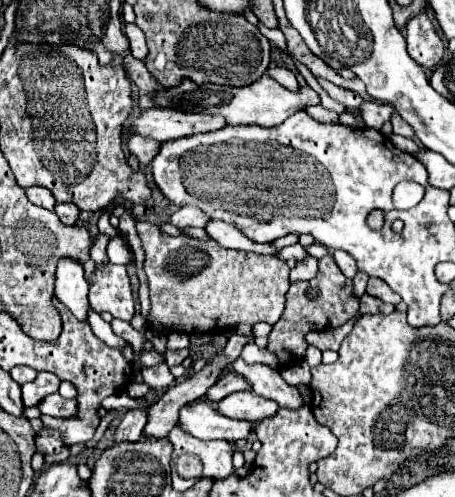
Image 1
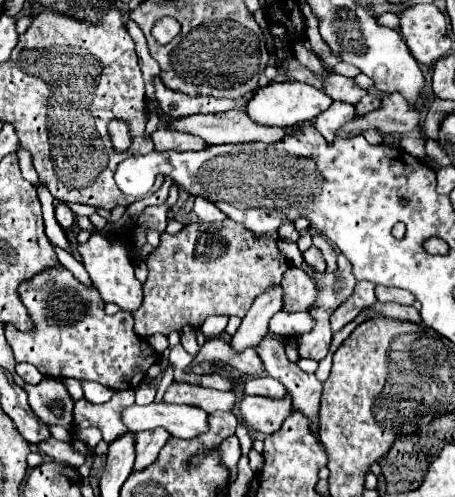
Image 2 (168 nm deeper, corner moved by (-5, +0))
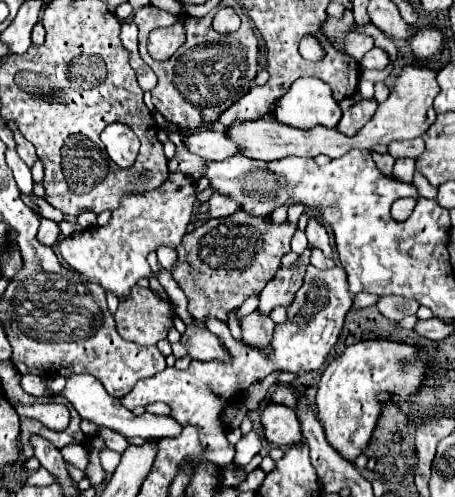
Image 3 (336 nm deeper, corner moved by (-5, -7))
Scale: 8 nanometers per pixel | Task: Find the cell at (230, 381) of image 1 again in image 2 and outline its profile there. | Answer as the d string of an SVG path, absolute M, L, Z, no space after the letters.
M261 377L261 379L251 379L245 383L245 393L247 395L267 395L271 399L281 399L287 395L285 387L273 379L273 377Z

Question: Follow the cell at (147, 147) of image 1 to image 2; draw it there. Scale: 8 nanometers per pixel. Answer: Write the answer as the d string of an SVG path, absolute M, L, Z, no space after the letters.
M157 129L155 133L151 133L151 139L155 143L157 151L199 151L199 149L207 149L207 141L203 141L201 137L191 137L191 133L183 133L183 131L175 131L175 129Z

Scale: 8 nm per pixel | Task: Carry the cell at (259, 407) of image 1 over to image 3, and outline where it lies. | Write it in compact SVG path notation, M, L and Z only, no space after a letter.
M265 404L261 408L261 426L265 440L275 446L291 446L301 442L301 424L293 408L281 404Z

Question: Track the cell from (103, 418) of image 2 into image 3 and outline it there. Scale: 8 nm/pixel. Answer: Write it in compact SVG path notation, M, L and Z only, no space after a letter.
M99 428L99 430L97 430L97 436L105 440L105 446L107 446L107 448L121 448L121 452L123 452L123 450L129 446L129 442L127 442L125 438L121 438L117 432L107 430L107 428Z

